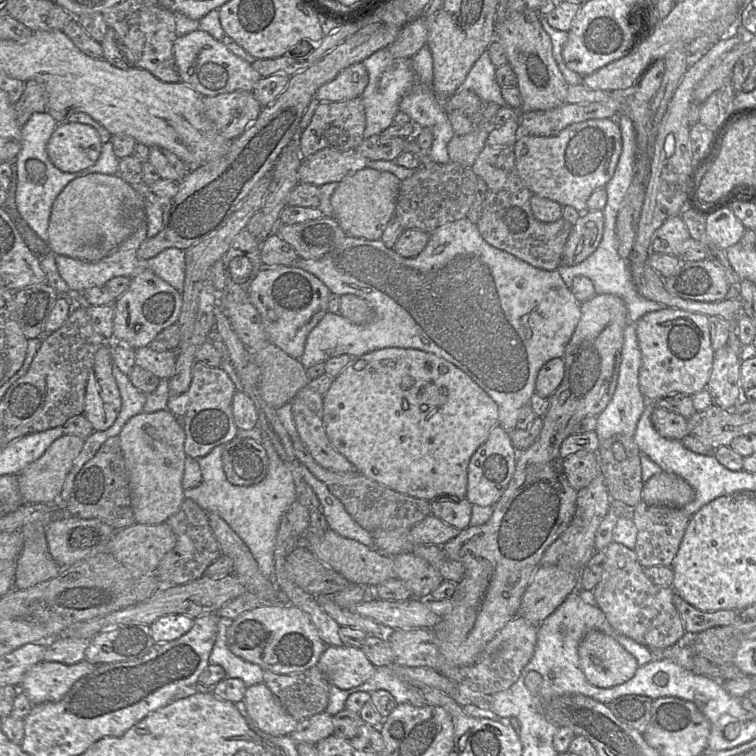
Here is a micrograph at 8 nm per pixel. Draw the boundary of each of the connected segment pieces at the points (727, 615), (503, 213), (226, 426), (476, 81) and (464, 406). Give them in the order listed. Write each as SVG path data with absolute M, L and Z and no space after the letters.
M676 592L673 602L688 634L698 634L712 627L729 626L738 614L737 610L701 611L686 602Z
M486 144L476 158L472 170L486 184L484 206L476 224L483 239L534 267L548 271L557 270L562 264L564 246L573 225L562 217L548 223L534 217L530 206L532 192L518 174L513 148Z
M194 363L188 390L170 397L167 402L169 411L185 432L184 451L188 457L203 457L216 446L224 445L236 437L238 428L232 413L232 400L236 391L233 382L220 367Z
M484 51L469 70L461 88L476 93L484 103L493 102L509 107L501 95L501 87L495 78L496 67Z
M390 347L355 357L334 378L329 390L323 396L323 424L334 449L346 457L358 472L394 491L430 502L440 495L465 498L467 492L467 470L470 458L477 448L487 440L491 429L498 424L498 407L482 388L451 362L432 353L417 349Z

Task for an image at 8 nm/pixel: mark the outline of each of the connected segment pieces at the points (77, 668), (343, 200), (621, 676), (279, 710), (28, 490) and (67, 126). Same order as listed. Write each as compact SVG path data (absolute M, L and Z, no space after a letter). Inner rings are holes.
M86 660L72 665L42 661L26 672L18 688L28 696L32 705L58 702L75 682L95 667L95 664Z
M369 166L342 179L330 198L333 216L347 236L379 240L395 215L401 180Z
M595 630L581 640L578 656L588 682L603 689L626 683L639 667L636 658L614 638Z
M264 683L247 687L243 701L249 718L262 732L285 736L295 730L298 722L285 711Z
M63 435L56 439L36 461L29 464L18 475L19 490L24 503L29 504L51 504L56 502L62 490L63 483L69 473L74 459L80 453L84 439Z
M64 121L56 126L46 149L55 167L63 172L76 173L95 164L102 145L92 126Z

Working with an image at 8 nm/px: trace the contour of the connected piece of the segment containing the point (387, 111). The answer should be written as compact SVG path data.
M387 48L376 51L362 63L368 72L368 84L361 95L366 115L364 130L364 139L366 139L380 134L393 124L394 117L399 111L399 103L414 86L416 76L412 69L411 58L395 58Z

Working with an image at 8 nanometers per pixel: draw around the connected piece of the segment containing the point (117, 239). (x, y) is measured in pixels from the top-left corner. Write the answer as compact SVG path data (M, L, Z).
M90 173L69 182L56 197L48 226L48 245L56 255L95 262L111 254L146 219L144 200L118 174Z

